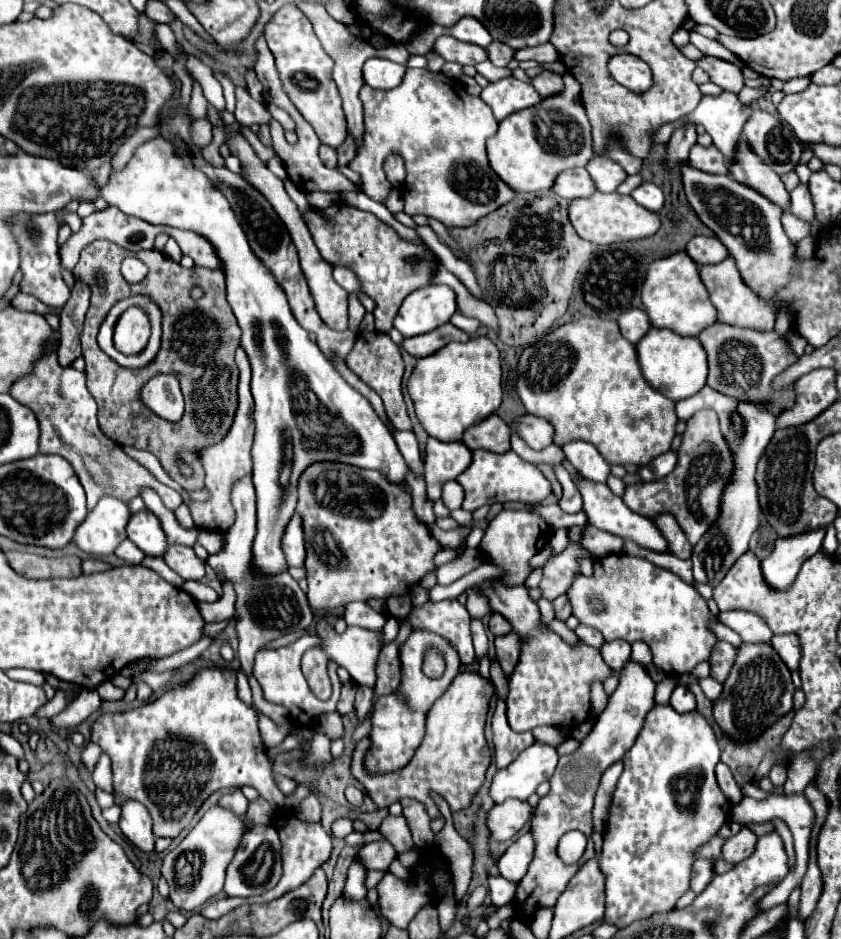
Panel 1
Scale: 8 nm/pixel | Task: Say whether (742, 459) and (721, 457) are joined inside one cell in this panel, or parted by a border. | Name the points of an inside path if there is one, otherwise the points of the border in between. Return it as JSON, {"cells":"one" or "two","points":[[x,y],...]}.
{"cells":"two","points":[[686,421],[701,409],[711,408],[713,411],[716,411],[721,433],[726,439],[728,448],[731,450],[732,475],[723,489],[719,512]]}

